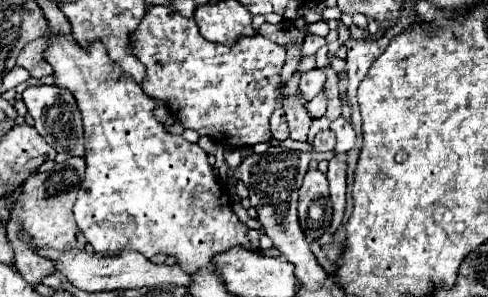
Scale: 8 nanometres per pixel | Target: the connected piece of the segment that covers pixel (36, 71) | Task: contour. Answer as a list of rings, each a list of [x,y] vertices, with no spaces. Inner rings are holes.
[[[39,37],[39,39],[31,41],[31,43],[25,45],[23,51],[19,53],[17,65],[25,67],[25,69],[31,73],[31,77],[37,77],[37,79],[51,75],[53,69],[51,69],[51,67],[45,63],[45,59],[43,59],[45,47],[47,47],[47,39],[45,39],[45,37]]]

